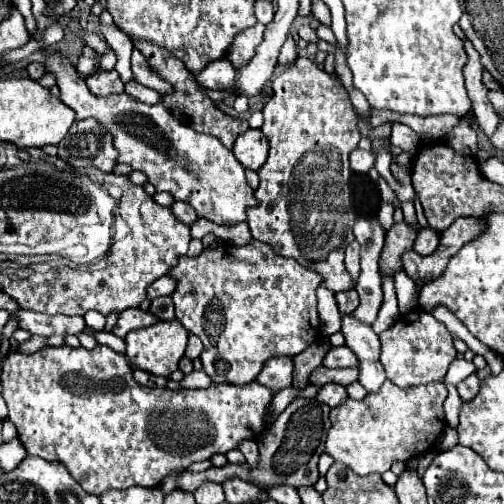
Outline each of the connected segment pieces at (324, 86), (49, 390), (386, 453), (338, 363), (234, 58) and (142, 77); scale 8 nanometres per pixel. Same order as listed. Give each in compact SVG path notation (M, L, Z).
M297 57L289 71L285 69L277 79L273 79L273 97L263 107L265 123L263 135L269 141L269 157L259 171L259 189L255 197L259 207L247 211L247 225L251 227L253 239L263 241L273 247L275 253L285 257L293 257L303 267L313 269L325 277L323 287L331 289L333 293L353 289L355 283L345 269L343 253L345 247L355 239L353 237L353 223L355 213L351 207L349 191L349 153L357 147L361 135L357 129L357 115L353 105L343 89L341 81L323 69L319 69L311 59Z
M61 345L61 347L45 347L45 349L39 349L37 353L9 353L3 361L3 373L1 373L1 385L3 385L3 393L1 397L5 397L5 403L9 407L9 415L7 419L17 427L17 437L21 439L21 443L25 445L27 453L29 455L37 455L41 459L47 459L47 461L59 461L63 463L69 473L79 481L79 485L93 493L93 495L101 495L109 489L129 489L133 485L141 485L141 487L159 487L161 481L171 475L171 473L177 473L177 471L185 471L191 463L195 461L205 461L205 459L211 459L213 455L217 453L227 453L231 449L237 449L237 445L245 439L251 439L251 441L257 441L261 437L261 433L267 429L269 425L269 409L271 409L271 401L275 397L273 389L265 387L265 385L259 385L257 381L253 383L247 383L247 385L211 385L207 389L149 389L149 387L143 387L139 383L133 381L131 377L131 365L129 361L125 359L123 353L117 353L109 347L103 347L103 345L97 345L95 349L87 351L83 347L77 347L77 349L69 349L67 345Z
M385 381L377 393L369 393L361 401L347 399L339 407L331 409L331 429L327 435L325 451L345 465L349 465L357 475L369 475L369 473L385 473L391 469L395 461L409 461L413 457L419 457L427 451L437 449L439 435L445 429L445 413L443 413L443 401L447 397L447 389L441 381L435 381L433 385L419 385L417 389L401 389L393 385L393 381Z
M331 347L321 365L335 369L335 367L353 367L353 365L359 365L359 361L349 347Z
M257 23L257 25L253 25L253 27L241 31L241 33L235 37L235 41L233 41L233 45L231 45L229 53L227 53L227 59L231 61L231 65L233 65L235 69L239 69L241 65L245 65L245 63L253 57L255 47L257 47L261 41L263 41L263 25Z
M134 49L131 55L131 69L135 75L135 80L142 85L155 89L161 94L174 92L174 87L161 79L158 74L151 71L147 59L138 49Z

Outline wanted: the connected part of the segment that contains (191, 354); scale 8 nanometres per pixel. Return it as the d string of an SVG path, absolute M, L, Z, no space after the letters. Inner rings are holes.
M189 335L189 343L187 343L187 353L185 355L189 359L197 359L201 355L201 351L203 351L203 343L195 335Z

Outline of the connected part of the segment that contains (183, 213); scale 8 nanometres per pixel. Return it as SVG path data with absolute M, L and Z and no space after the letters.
M175 201L175 203L173 203L173 213L175 213L181 221L185 221L187 225L191 225L191 223L195 223L195 221L199 219L197 211L195 211L189 203L183 203L183 201Z

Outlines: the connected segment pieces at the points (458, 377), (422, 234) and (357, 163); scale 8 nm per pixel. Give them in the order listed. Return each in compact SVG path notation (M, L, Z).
M457 357L457 359L453 359L451 365L449 365L449 371L447 371L447 375L445 375L445 381L457 385L459 381L463 381L465 377L469 377L469 375L475 373L475 371L477 371L477 369L475 369L475 365L473 365L471 361L467 361L467 359L463 359L463 357Z
M425 227L425 229L421 229L417 233L417 239L413 243L413 251L415 253L421 253L421 255L429 255L429 253L433 253L437 249L437 245L439 245L437 233L433 229Z
M355 149L351 153L351 169L355 173L367 173L373 167L373 153L371 151L363 151L363 149Z

